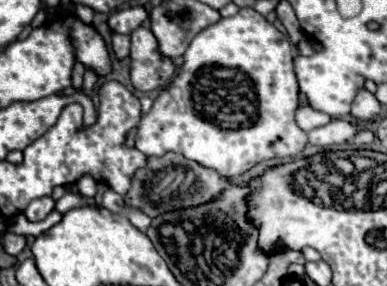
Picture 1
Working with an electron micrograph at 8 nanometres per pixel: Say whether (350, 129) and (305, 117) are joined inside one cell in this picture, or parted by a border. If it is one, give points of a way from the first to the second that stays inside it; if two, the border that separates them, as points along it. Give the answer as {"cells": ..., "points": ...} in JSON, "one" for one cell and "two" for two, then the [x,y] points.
{"cells":"two","points":[[307,134],[310,131],[312,131],[312,129],[327,125],[331,121],[331,118]]}

